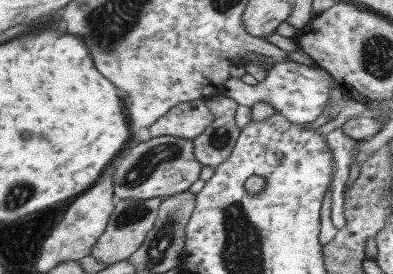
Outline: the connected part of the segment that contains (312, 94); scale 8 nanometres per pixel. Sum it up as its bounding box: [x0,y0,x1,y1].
[225,59,336,124]

